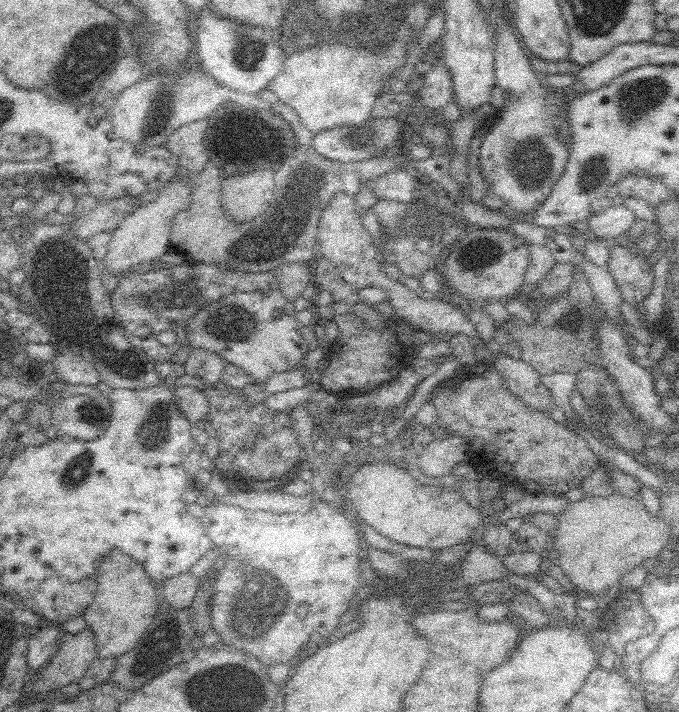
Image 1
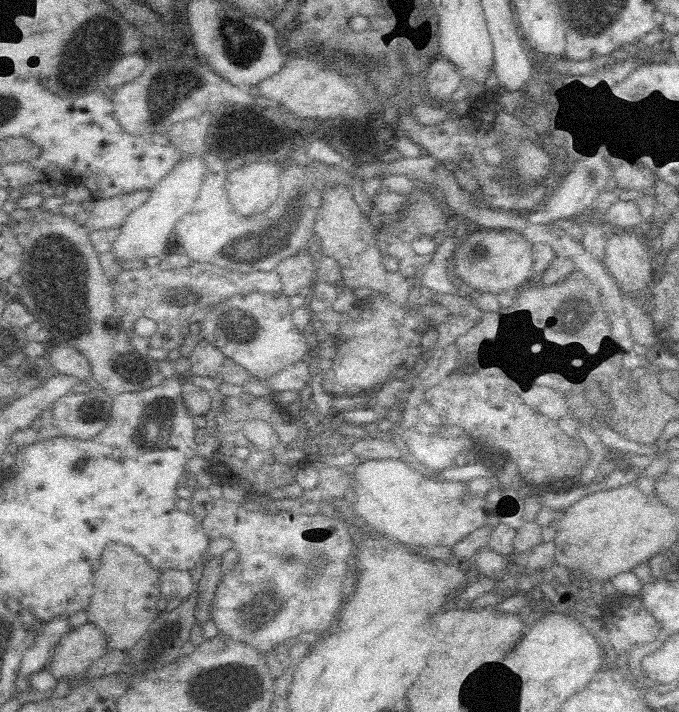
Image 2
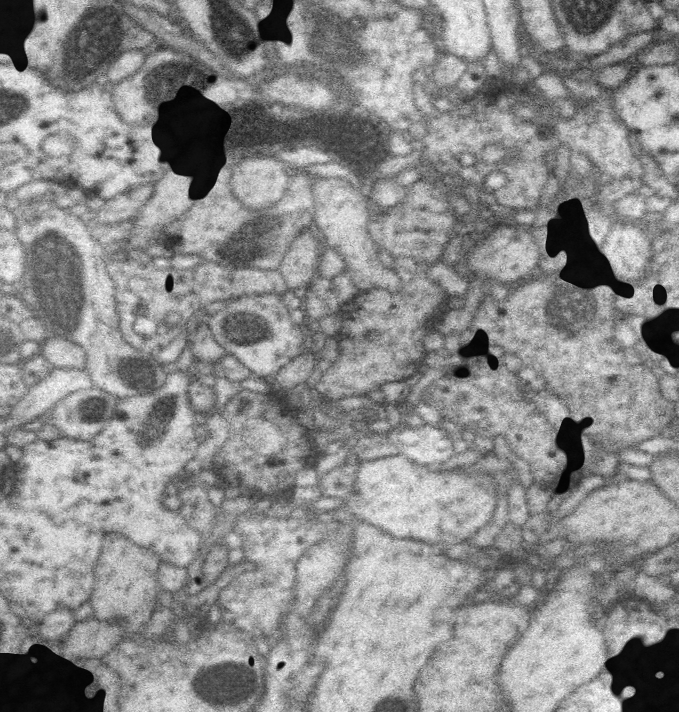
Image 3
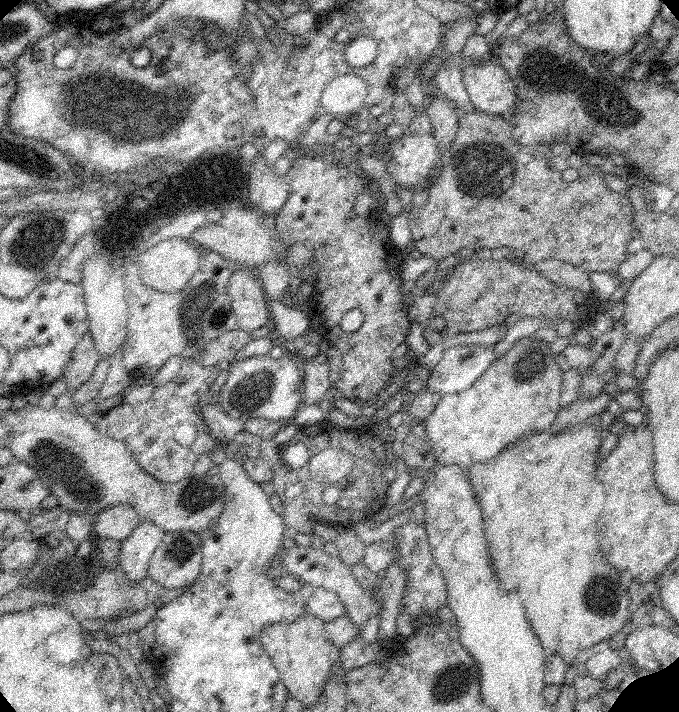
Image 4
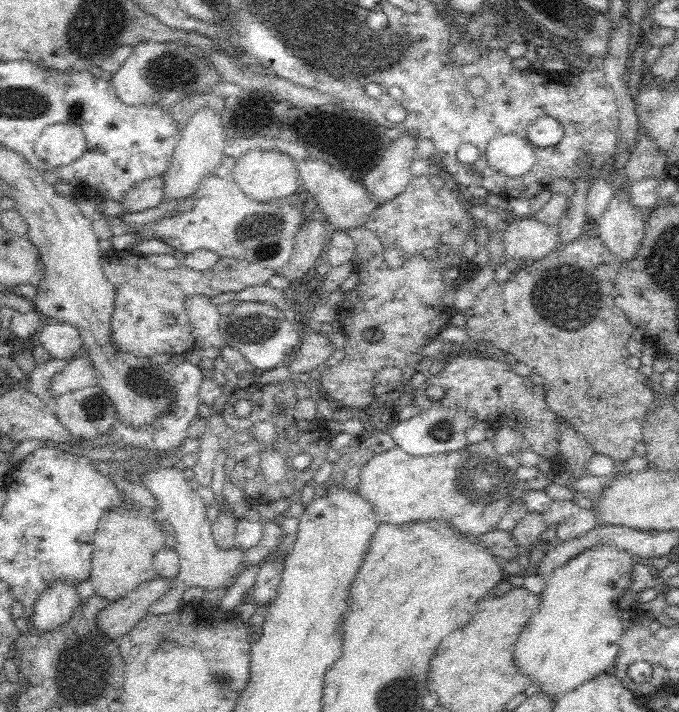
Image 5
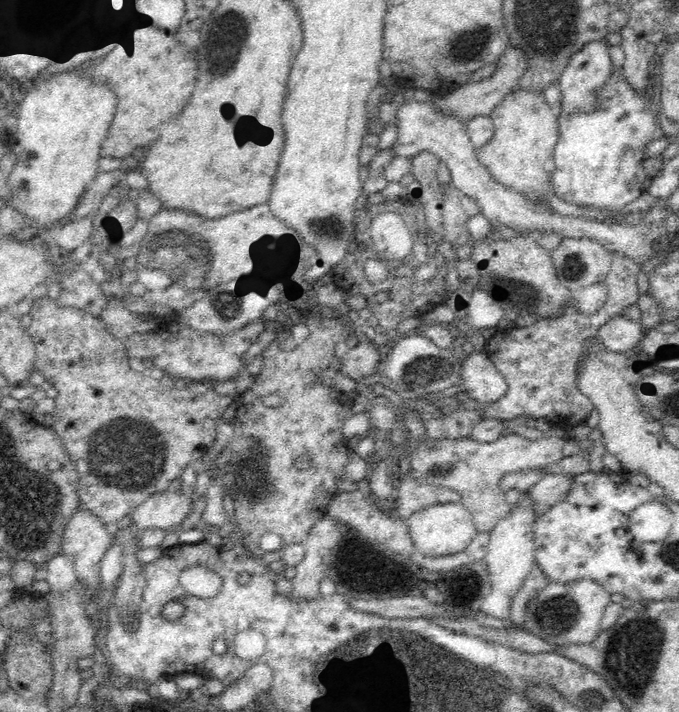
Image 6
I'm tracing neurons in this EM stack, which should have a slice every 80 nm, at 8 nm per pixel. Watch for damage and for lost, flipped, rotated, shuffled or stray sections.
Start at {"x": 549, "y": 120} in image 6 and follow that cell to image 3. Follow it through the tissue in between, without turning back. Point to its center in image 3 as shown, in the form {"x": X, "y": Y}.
{"x": 126, "y": 589}

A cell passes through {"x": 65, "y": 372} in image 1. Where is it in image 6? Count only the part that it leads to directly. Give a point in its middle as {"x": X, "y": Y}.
{"x": 619, "y": 333}

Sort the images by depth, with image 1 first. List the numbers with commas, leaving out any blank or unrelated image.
1, 2, 3, 4, 5, 6

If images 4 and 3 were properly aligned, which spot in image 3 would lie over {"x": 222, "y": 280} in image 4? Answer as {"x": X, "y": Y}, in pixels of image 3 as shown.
{"x": 295, "y": 224}

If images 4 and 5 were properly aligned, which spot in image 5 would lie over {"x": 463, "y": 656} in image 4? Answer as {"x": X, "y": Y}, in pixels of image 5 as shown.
{"x": 249, "y": 668}

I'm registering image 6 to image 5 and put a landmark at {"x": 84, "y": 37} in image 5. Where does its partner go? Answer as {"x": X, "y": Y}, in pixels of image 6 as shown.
{"x": 643, "y": 630}

